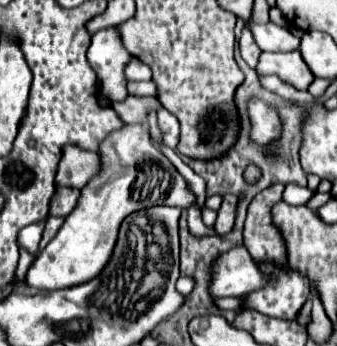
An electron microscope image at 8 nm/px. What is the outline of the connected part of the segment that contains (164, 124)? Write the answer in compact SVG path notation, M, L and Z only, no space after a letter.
M160 108L158 110L158 126L162 130L164 144L174 150L178 144L178 120L176 120L176 116L170 114L166 108Z

